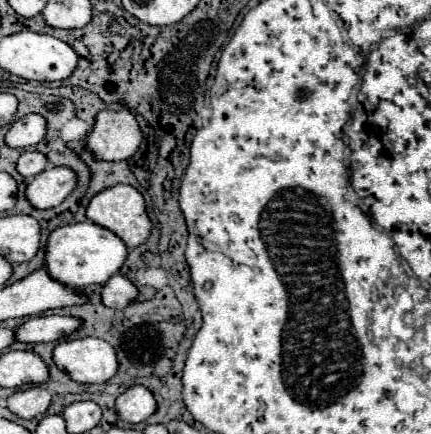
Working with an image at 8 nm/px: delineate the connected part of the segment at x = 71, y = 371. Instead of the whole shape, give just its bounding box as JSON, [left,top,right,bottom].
[53,338,117,384]

